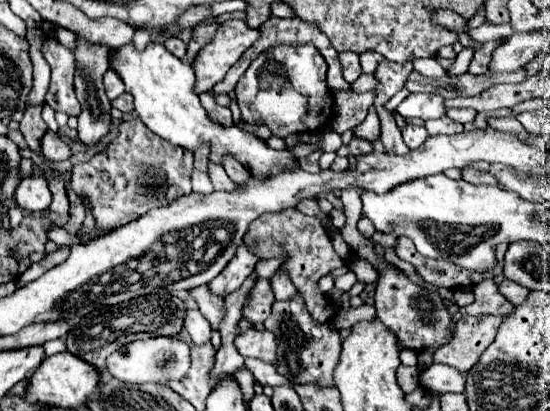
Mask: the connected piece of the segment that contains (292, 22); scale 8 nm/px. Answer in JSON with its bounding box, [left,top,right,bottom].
[214,17,350,93]

